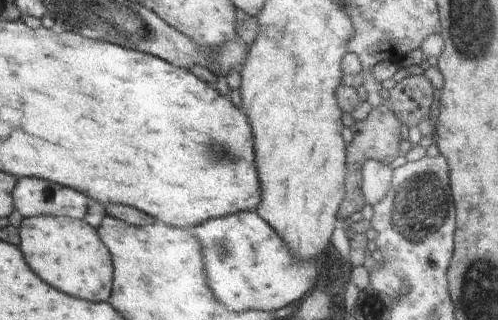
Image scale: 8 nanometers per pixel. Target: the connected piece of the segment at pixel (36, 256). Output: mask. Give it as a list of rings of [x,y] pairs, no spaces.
[[[68,216],[23,218],[19,227],[19,248],[30,269],[50,287],[86,301],[108,301],[114,283],[113,261],[97,229]]]

